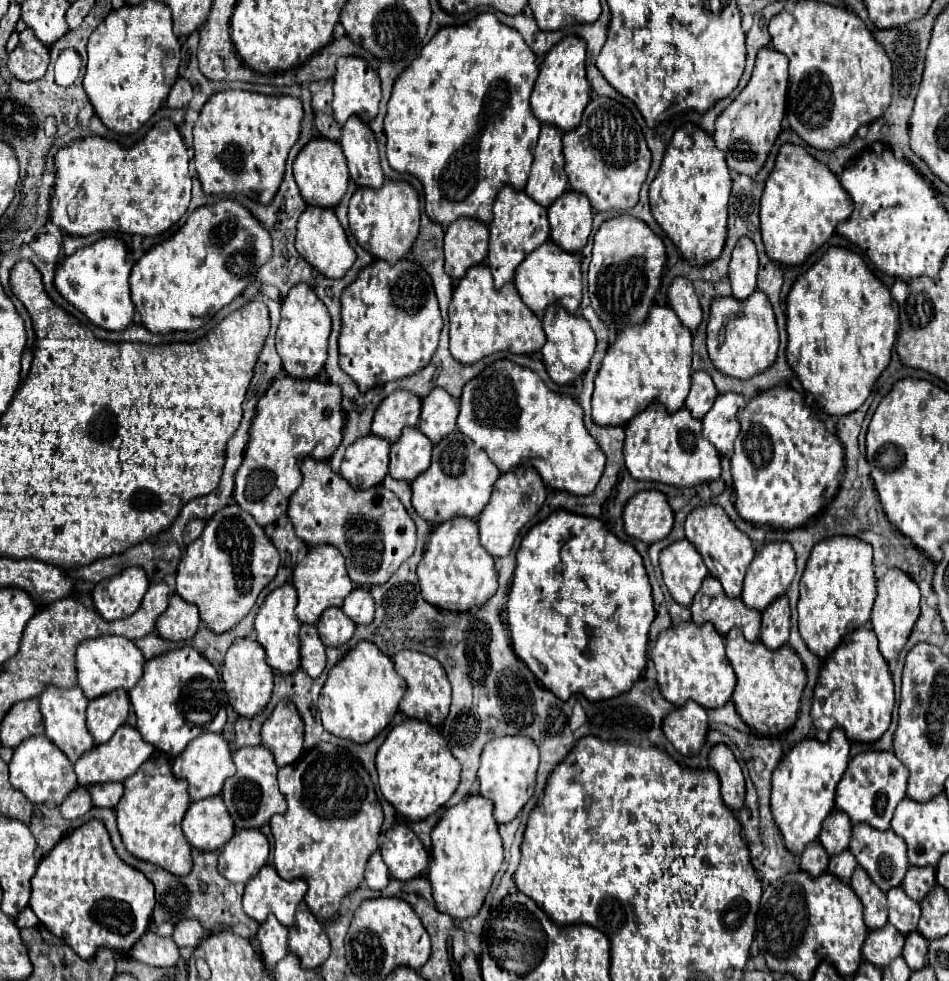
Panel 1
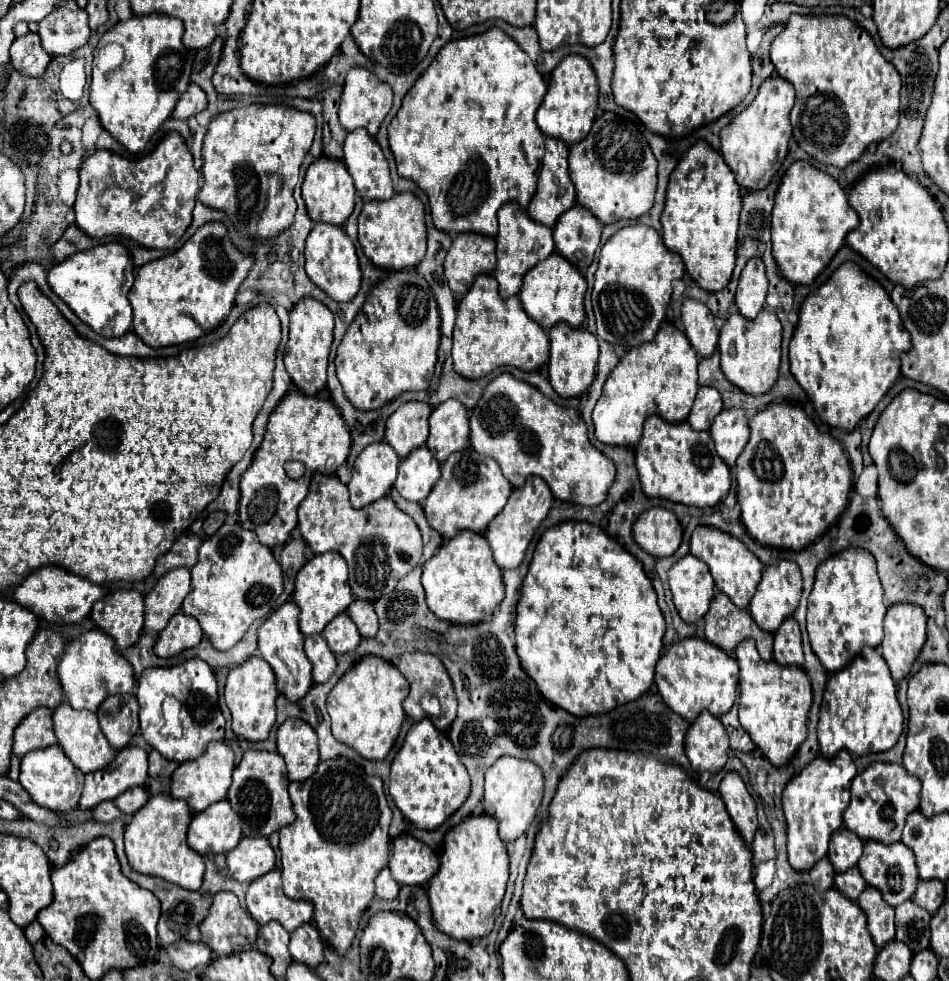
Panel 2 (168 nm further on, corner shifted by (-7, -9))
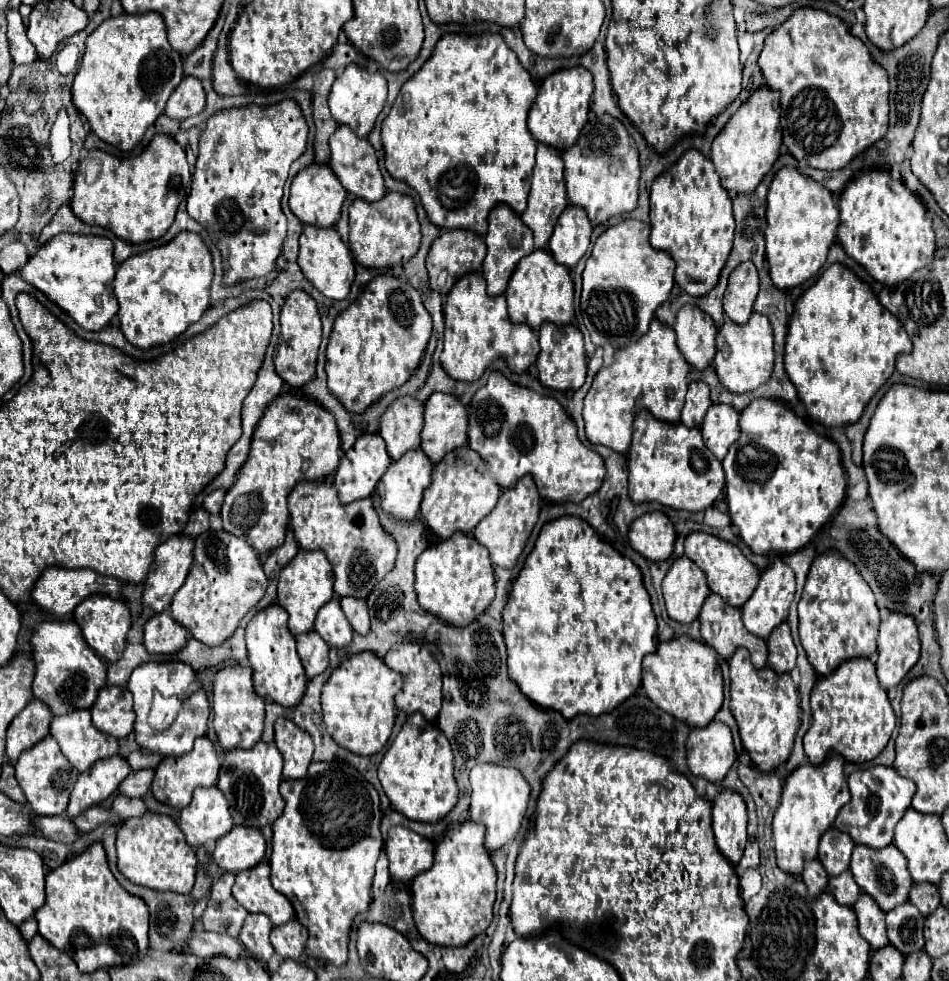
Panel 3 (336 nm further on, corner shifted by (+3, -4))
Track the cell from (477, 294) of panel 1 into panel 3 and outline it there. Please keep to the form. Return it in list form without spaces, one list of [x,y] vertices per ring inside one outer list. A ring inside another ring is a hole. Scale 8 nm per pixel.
[[[467,273],[455,283],[447,295],[443,313],[445,347],[441,353],[441,365],[451,379],[477,381],[495,359],[503,359],[513,373],[523,373],[539,355],[537,335],[525,323],[513,325],[507,319],[505,297],[489,297],[485,293],[485,279],[481,273]]]

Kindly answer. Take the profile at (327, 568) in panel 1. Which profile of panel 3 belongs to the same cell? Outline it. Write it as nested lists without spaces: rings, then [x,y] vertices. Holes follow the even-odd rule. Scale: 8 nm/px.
[[[299,549],[299,555],[295,555],[295,559],[287,567],[283,567],[277,583],[277,603],[289,613],[287,627],[293,631],[293,635],[311,631],[317,611],[327,601],[331,601],[331,597],[333,597],[333,571],[327,557],[323,555],[323,551]]]

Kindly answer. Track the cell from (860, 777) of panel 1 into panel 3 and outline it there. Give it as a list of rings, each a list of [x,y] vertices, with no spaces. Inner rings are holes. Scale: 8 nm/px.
[[[877,765],[871,769],[855,771],[849,775],[851,799],[841,807],[835,827],[853,837],[857,845],[867,845],[873,849],[881,849],[893,843],[893,829],[903,813],[911,807],[911,799],[915,795],[915,783],[911,779],[901,777],[893,767]]]

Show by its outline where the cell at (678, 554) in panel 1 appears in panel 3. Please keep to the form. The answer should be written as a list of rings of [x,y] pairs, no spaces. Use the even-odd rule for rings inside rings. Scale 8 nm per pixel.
[[[685,555],[671,565],[663,579],[667,615],[679,623],[695,621],[709,593],[705,573]]]

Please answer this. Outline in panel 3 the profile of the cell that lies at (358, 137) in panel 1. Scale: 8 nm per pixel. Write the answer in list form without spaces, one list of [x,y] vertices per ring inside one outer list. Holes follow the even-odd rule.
[[[339,125],[337,131],[329,137],[329,147],[331,147],[329,167],[333,169],[333,173],[337,175],[341,185],[347,189],[347,193],[361,197],[365,201],[379,201],[385,197],[387,189],[383,183],[383,175],[379,171],[377,155],[375,155],[375,149],[371,147],[371,143],[367,139],[357,137],[347,125]]]

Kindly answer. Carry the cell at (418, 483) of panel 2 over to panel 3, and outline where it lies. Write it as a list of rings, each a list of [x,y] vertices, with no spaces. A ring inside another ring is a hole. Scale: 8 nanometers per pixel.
[[[421,449],[405,453],[399,461],[393,461],[391,467],[385,471],[383,479],[379,479],[379,499],[381,499],[381,509],[387,511],[395,521],[399,523],[411,523],[419,517],[419,505],[423,499],[423,491],[431,483],[431,473],[433,473],[433,463],[423,455]]]

